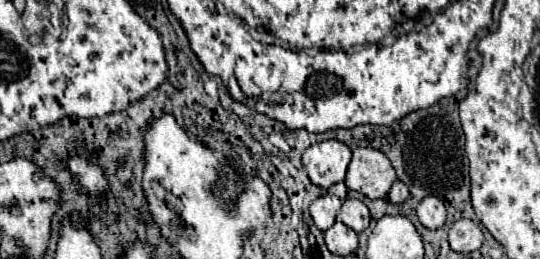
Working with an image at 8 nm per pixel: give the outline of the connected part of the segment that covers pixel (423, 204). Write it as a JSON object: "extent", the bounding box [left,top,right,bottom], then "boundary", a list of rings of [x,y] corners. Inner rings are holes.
{"extent":[417,196,447,230],"boundary":[[[435,196],[423,198],[419,202],[419,206],[417,206],[417,218],[429,230],[443,228],[445,226],[445,214],[447,214],[445,204],[439,198],[435,198]]]}

